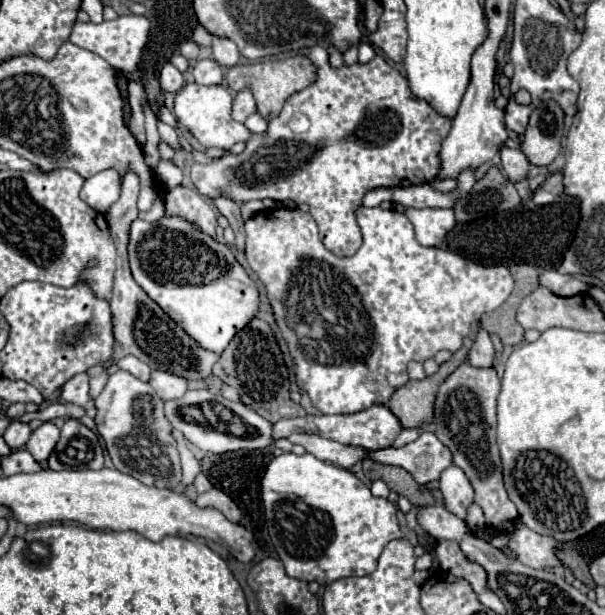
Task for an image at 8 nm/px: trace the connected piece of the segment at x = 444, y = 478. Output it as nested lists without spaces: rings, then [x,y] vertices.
[[[448,467],[440,475],[440,491],[444,507],[460,519],[466,519],[466,511],[474,501],[474,489],[466,479],[464,471],[458,467]]]

